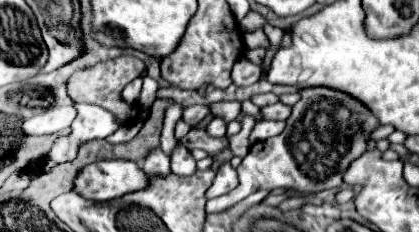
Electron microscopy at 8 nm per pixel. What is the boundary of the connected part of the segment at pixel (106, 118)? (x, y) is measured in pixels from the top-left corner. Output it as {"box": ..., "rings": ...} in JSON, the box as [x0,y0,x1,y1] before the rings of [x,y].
{"box":[53,104,119,160],"rings":[[[79,104],[79,114],[71,124],[71,134],[57,140],[59,150],[53,150],[53,158],[57,156],[55,160],[71,160],[75,158],[81,144],[89,140],[107,138],[117,128],[119,128],[119,122],[109,110],[97,108],[93,104]]]}

